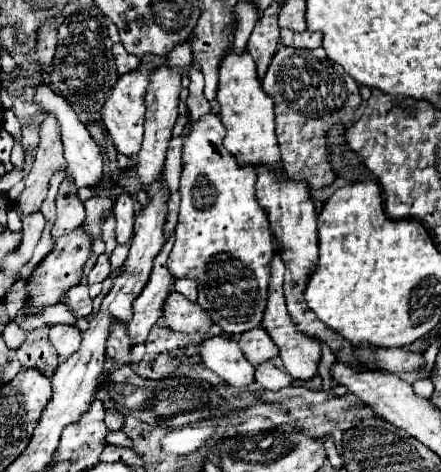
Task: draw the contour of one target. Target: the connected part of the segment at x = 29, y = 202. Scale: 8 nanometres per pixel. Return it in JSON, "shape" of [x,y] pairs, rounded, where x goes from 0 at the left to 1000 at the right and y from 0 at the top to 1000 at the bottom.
{"shape":[[[107,248],[93,265],[93,303],[79,324],[79,345],[66,371],[57,375],[57,405],[39,439],[52,451],[84,447],[107,417],[111,383],[125,362],[147,362],[152,341],[143,333],[143,303],[138,303],[138,269],[125,248]]]}

